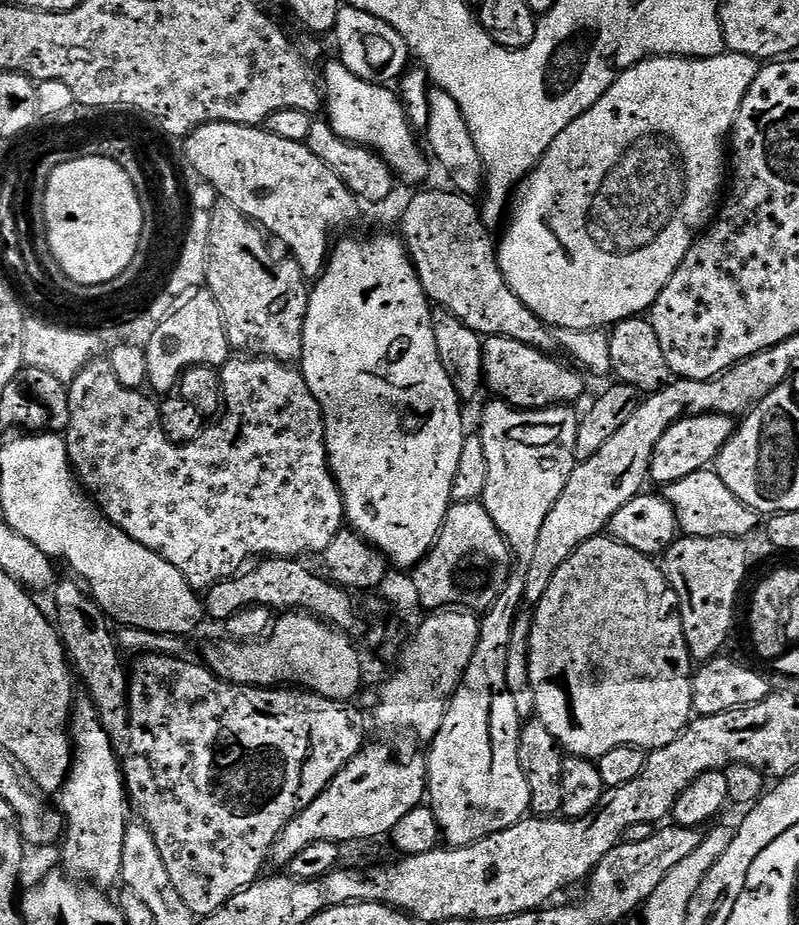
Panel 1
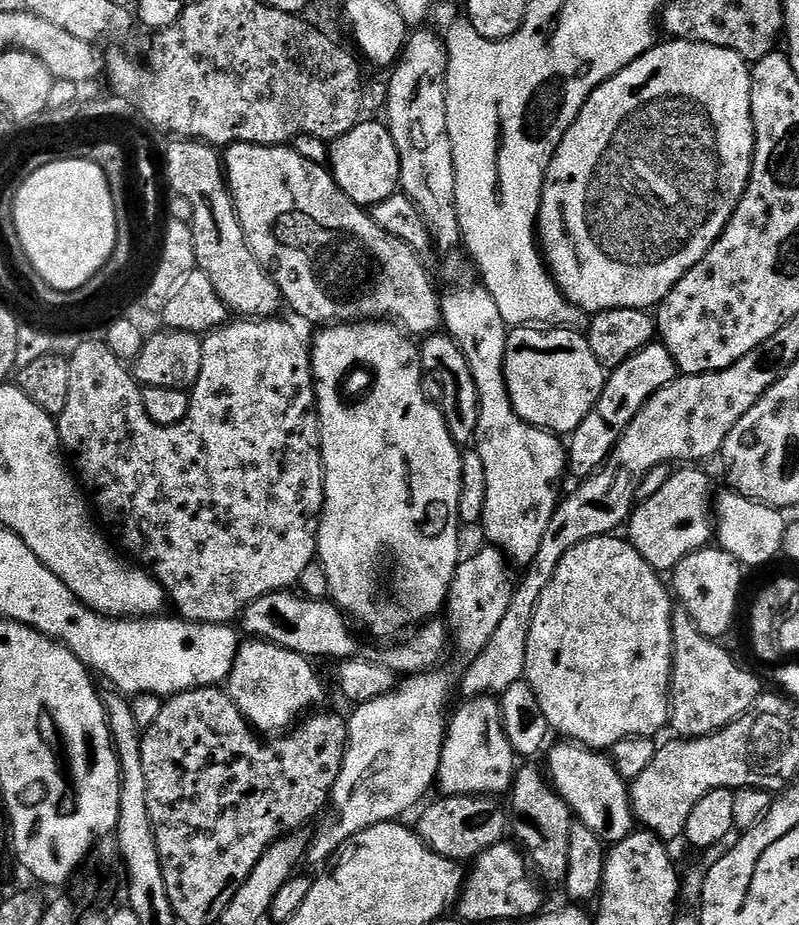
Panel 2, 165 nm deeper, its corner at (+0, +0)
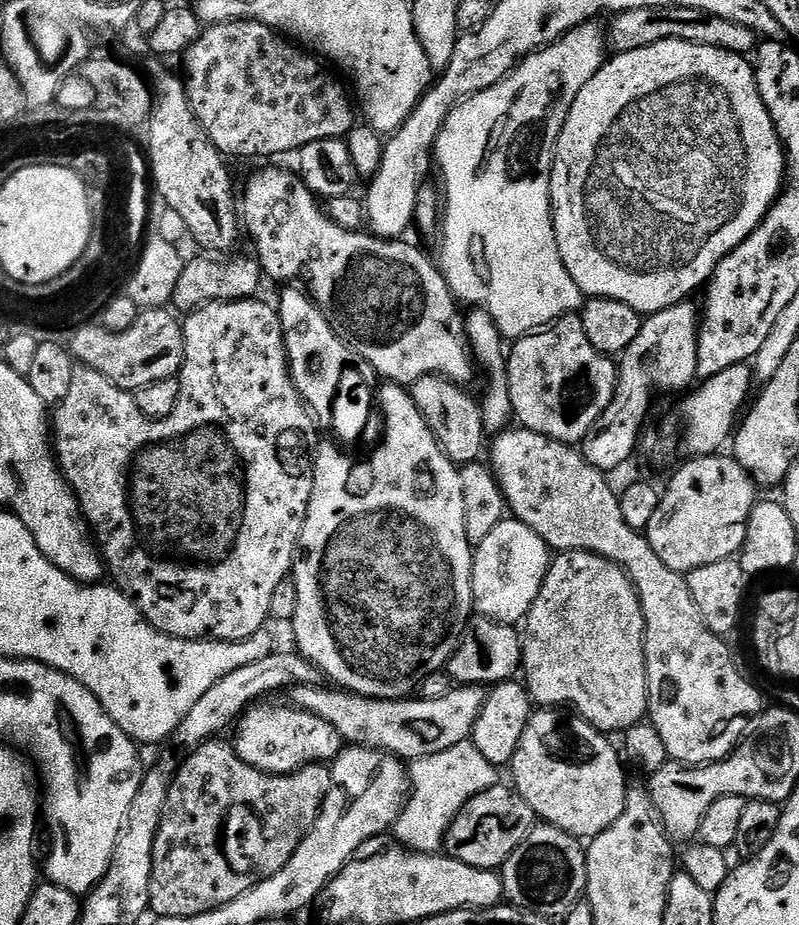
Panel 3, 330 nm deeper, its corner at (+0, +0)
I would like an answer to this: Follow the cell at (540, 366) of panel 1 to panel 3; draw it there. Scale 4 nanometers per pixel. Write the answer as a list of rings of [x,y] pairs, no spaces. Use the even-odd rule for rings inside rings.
[[[576,314],[562,316],[555,324],[521,336],[513,344],[506,356],[508,393],[519,427],[559,443],[579,445],[611,402],[617,365],[590,346]]]

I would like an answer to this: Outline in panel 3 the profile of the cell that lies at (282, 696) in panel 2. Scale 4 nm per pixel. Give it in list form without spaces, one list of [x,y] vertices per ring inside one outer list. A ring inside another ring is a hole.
[[[256,702],[241,715],[235,729],[234,747],[245,762],[263,772],[284,776],[307,764],[323,764],[335,760],[342,747],[338,730],[309,712],[284,704]]]

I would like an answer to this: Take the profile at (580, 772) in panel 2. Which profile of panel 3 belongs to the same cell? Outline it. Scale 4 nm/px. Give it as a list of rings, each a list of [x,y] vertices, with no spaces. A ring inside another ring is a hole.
[[[533,711],[522,734],[522,742],[518,742],[518,750],[514,750],[510,784],[543,823],[552,824],[558,830],[566,830],[566,834],[577,838],[591,838],[602,834],[624,812],[630,781],[624,777],[625,761],[617,745],[615,748],[605,733],[596,731],[586,720],[567,720],[560,712],[563,711]]]

